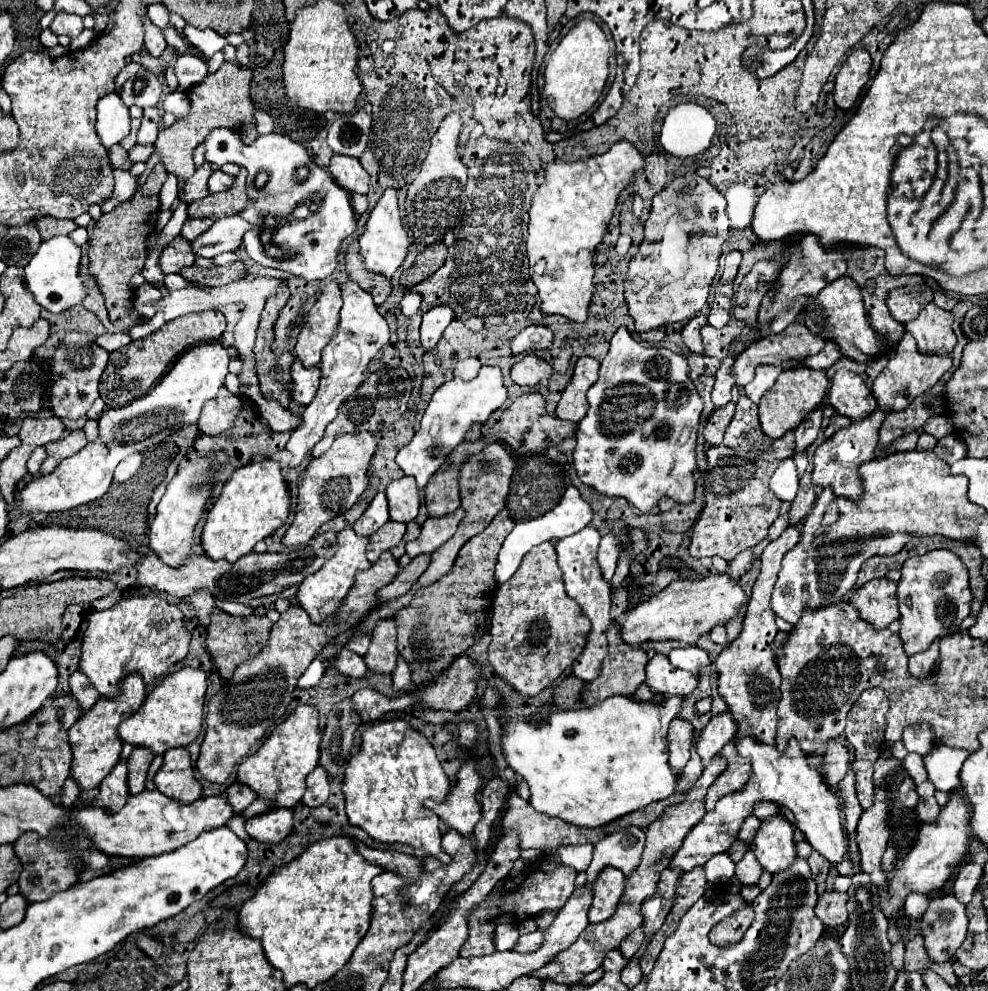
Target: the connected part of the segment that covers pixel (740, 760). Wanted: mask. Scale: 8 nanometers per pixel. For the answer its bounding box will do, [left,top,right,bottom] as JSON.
[705,742,751,810]

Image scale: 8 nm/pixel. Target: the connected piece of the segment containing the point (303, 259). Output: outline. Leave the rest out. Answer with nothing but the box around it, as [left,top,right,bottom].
[203,128,357,280]

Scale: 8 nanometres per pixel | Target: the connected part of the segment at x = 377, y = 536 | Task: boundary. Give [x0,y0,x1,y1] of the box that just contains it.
[367,520,405,562]

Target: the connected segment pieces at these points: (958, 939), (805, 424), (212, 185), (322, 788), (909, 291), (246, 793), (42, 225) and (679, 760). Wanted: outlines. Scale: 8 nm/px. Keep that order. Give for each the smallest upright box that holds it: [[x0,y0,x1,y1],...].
[[921,896,967,964],[795,408,823,452],[209,170,235,192],[301,766,329,808],[887,286,931,324],[227,782,257,814],[35,216,77,240],[669,718,695,772]]

